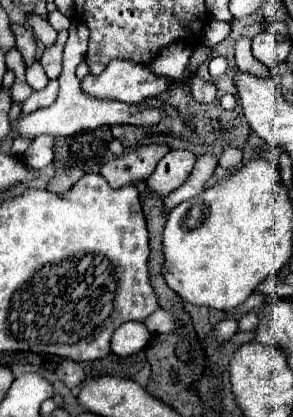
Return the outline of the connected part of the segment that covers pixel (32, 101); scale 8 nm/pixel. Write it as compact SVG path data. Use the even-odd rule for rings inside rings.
M53 79L53 81L49 81L49 85L43 91L35 91L29 99L23 101L23 111L21 113L29 115L31 111L49 107L49 103L53 103L53 99L57 99L57 93L59 93L59 81Z

